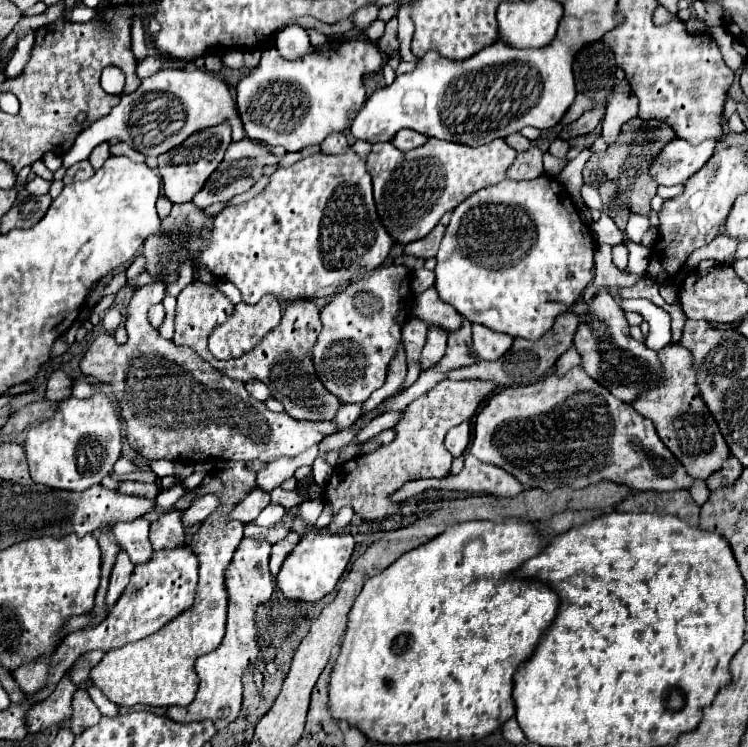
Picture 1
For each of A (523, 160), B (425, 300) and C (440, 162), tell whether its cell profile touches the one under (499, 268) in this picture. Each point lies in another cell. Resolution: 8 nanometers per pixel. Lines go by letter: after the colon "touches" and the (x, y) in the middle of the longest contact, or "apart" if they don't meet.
A: touches (525, 179)
B: touches (447, 303)
C: touches (477, 190)

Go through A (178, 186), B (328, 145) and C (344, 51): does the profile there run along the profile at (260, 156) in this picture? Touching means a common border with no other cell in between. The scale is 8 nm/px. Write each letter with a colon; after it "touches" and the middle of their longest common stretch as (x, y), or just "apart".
A: touches (212, 172)
B: apart
C: touches (257, 141)

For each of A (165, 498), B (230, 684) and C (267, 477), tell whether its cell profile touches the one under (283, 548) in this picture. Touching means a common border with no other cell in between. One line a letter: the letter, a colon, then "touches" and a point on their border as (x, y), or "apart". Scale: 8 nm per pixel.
A: apart
B: touches (268, 563)
C: apart

